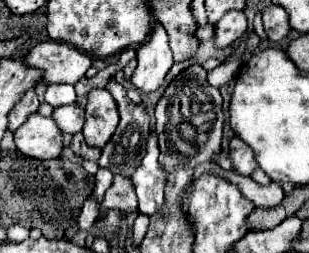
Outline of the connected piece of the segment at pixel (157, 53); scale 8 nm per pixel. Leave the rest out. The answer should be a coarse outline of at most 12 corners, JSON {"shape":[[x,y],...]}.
{"shape":[[158,22],[138,48],[130,82],[144,94],[162,86],[174,64]]}

